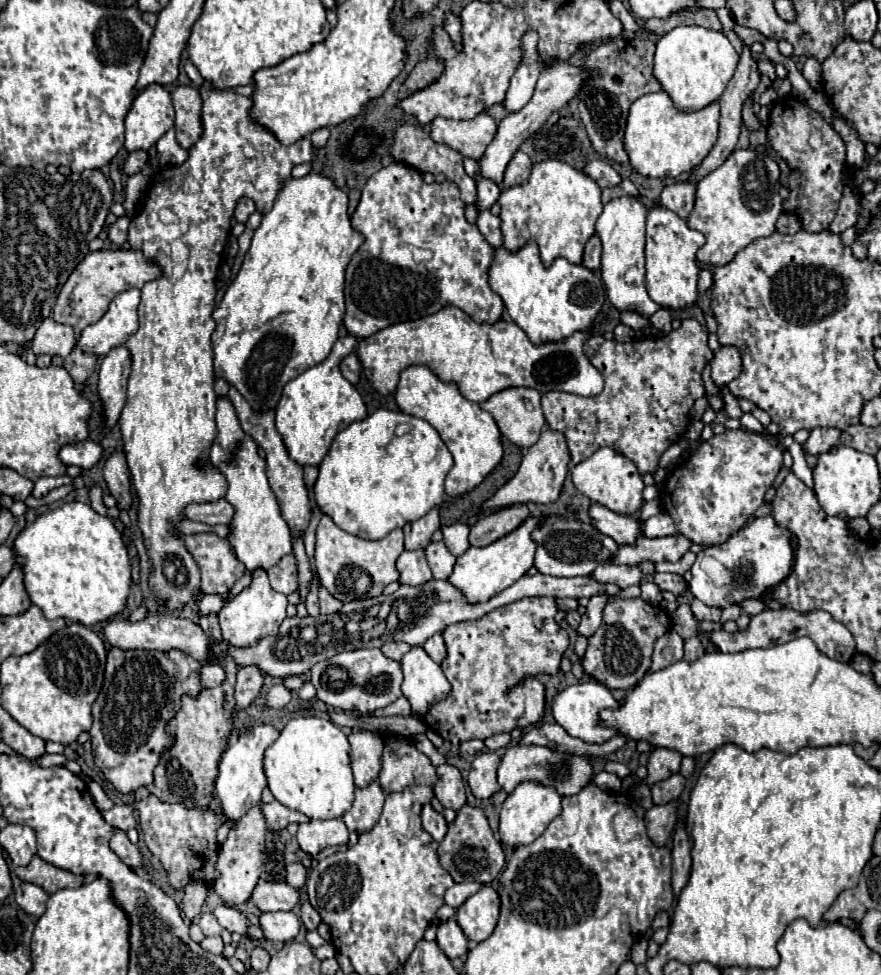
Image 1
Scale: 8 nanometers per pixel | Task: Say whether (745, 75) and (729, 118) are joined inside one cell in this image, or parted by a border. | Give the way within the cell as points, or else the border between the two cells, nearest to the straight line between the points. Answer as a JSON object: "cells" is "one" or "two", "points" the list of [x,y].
{"cells":"one","points":[[726,114]]}

